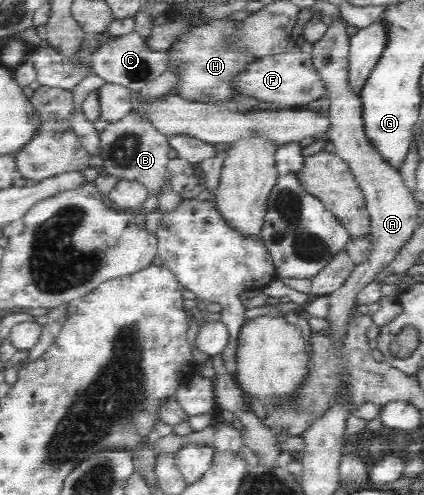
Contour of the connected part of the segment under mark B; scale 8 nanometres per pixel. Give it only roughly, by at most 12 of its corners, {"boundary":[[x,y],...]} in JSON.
{"boundary":[[131,110],[99,132],[103,174],[157,197],[168,137]]}

